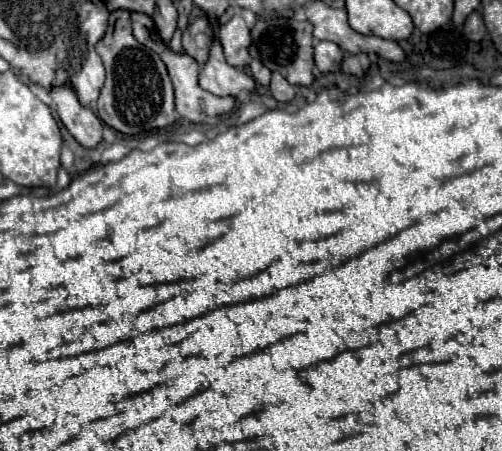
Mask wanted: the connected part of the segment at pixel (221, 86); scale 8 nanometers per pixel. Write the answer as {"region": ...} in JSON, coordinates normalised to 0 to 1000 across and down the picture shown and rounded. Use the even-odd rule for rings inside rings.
{"region":[[[424,93],[420,102],[416,133],[396,169],[396,186],[404,200],[428,213],[472,213],[480,200],[508,200],[508,177],[496,164],[452,142],[436,93]]]}

